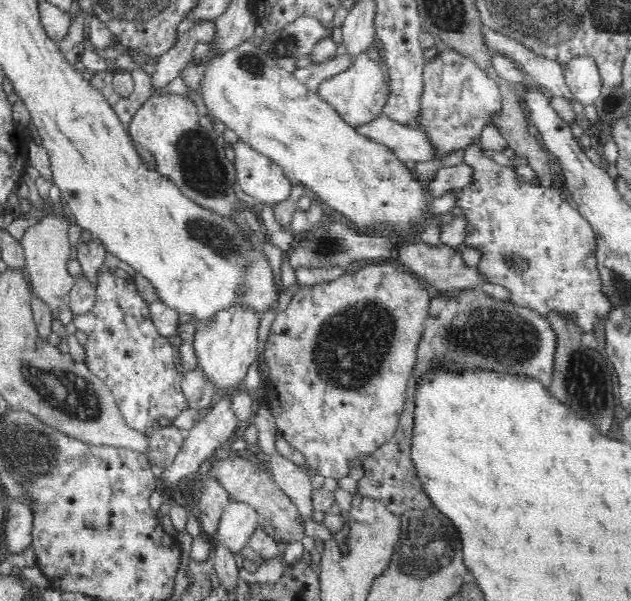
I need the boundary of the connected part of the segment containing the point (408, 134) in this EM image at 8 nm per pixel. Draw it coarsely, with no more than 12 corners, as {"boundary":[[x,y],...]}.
{"boundary":[[383,112],[354,131],[403,162],[422,162],[430,147],[418,130]]}

